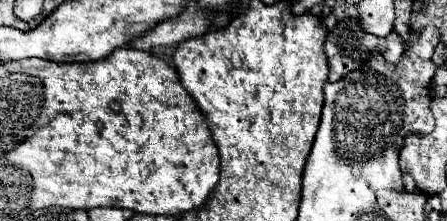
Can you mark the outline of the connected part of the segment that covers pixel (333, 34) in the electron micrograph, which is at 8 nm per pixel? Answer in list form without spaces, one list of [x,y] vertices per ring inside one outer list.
[[[345,17],[327,35],[325,53],[327,53],[327,59],[329,59],[329,81],[335,83],[335,81],[343,79],[347,73],[353,73],[355,69],[361,69],[371,53],[379,53],[379,55],[383,55],[385,61],[397,65],[403,57],[403,51],[405,49],[403,49],[401,37],[395,31],[391,31],[387,37],[375,37],[375,35],[361,29],[357,17]]]

